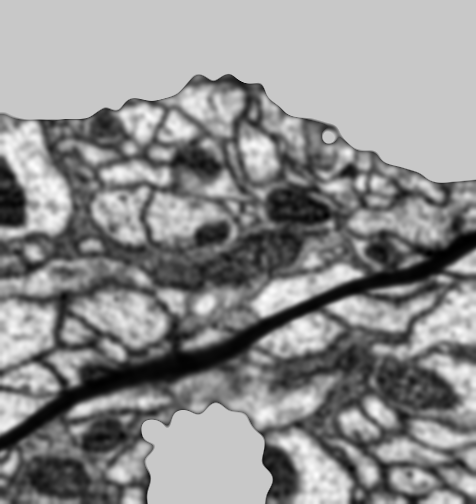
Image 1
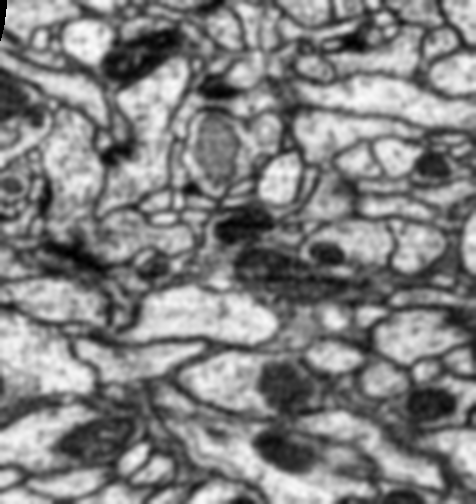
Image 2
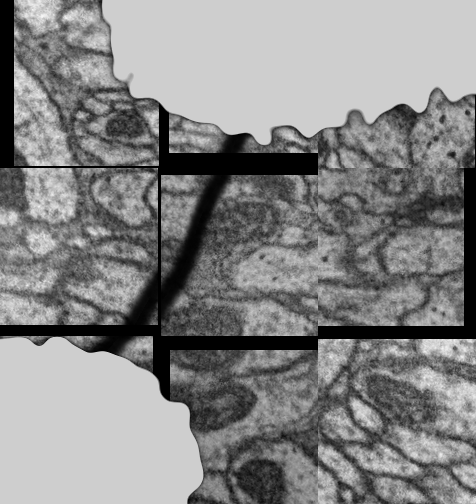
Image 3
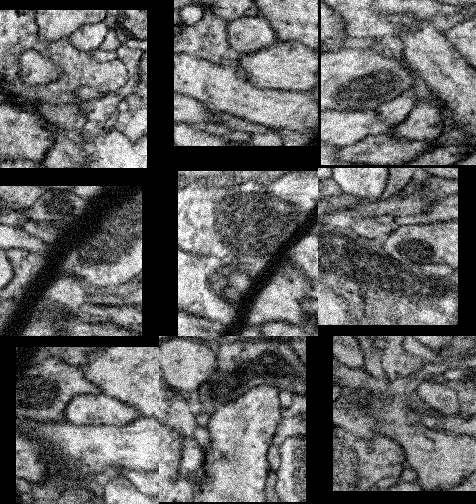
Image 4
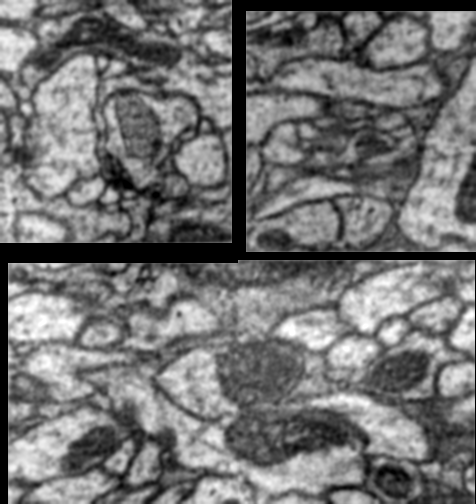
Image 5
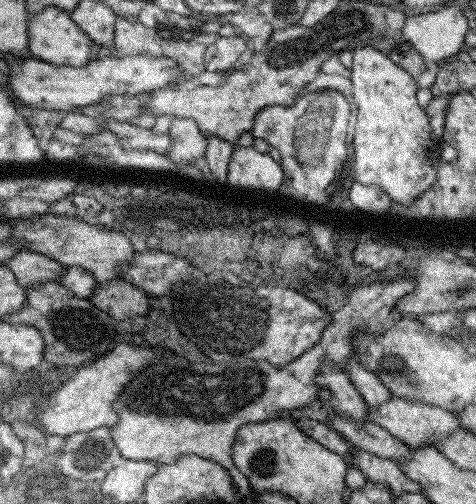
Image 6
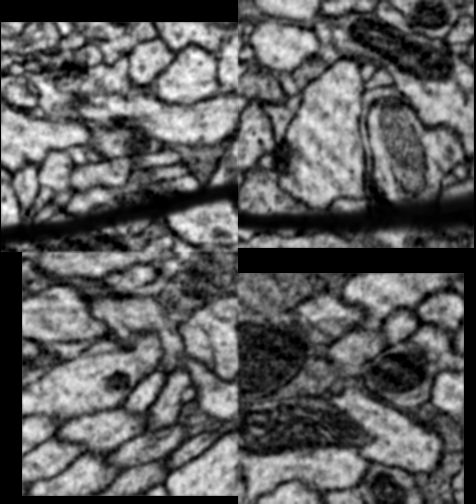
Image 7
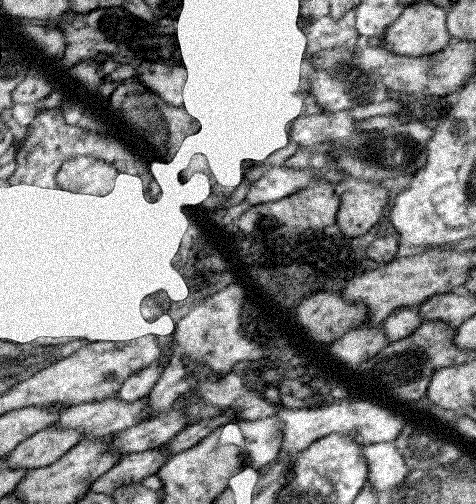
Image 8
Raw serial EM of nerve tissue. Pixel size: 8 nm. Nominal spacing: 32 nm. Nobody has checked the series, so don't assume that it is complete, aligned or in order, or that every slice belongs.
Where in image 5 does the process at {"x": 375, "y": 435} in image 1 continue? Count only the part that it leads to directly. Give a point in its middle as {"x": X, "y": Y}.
{"x": 145, "y": 469}

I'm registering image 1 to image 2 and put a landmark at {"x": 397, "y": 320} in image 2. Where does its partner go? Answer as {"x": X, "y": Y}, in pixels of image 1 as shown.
{"x": 139, "y": 300}

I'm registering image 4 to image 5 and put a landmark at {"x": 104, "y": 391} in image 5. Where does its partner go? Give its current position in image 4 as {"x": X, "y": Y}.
{"x": 396, "y": 34}

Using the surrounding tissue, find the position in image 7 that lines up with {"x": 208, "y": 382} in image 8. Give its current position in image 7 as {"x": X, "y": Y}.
{"x": 213, "y": 391}

